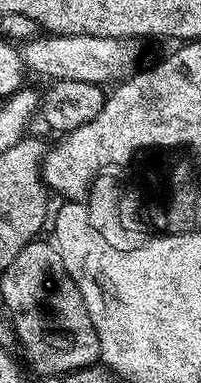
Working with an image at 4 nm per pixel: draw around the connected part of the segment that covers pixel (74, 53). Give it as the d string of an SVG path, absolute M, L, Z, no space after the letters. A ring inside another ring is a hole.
M40 34L39 38L20 46L24 68L35 75L44 75L47 81L89 81L100 85L114 84L136 74L139 63L138 39L109 39L84 35Z

